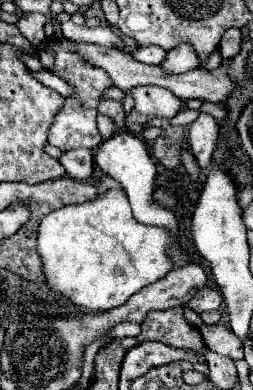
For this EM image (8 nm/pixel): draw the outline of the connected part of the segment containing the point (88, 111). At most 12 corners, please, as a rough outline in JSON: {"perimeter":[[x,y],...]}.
{"perimeter":[[60,40],[52,70],[74,86],[48,132],[60,150],[102,142],[96,106],[110,86]]}

